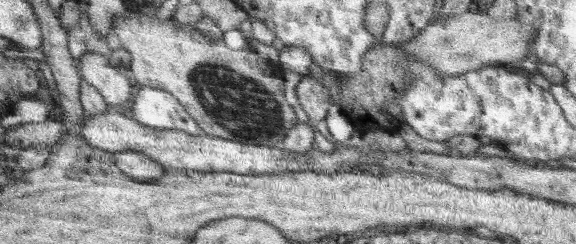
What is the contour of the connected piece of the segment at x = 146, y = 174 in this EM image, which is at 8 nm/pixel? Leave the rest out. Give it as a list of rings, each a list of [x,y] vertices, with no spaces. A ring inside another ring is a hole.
[[[134,150],[116,152],[115,163],[126,175],[141,182],[163,178],[163,175],[168,172],[168,168],[160,162]]]

